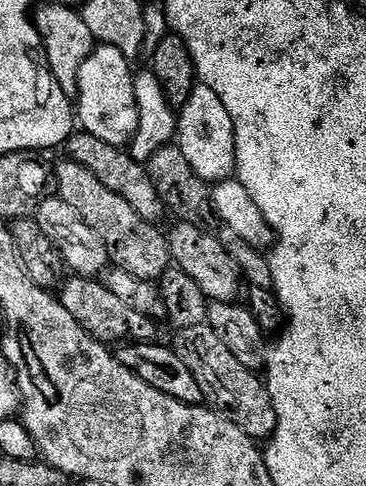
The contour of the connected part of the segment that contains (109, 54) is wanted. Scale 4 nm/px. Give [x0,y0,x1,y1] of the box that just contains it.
[77,44,140,145]

